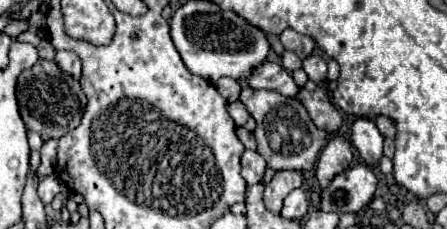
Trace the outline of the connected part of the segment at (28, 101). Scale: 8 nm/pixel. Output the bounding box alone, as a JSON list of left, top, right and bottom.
[16,59,86,139]

